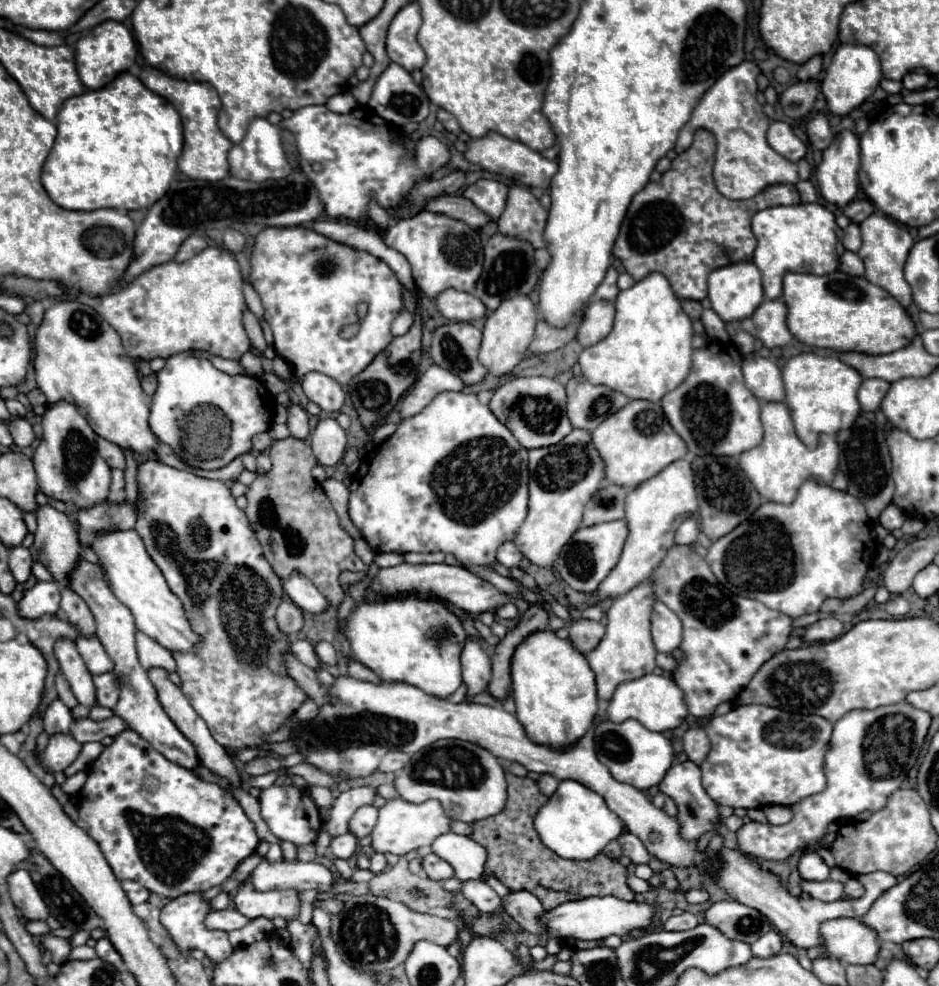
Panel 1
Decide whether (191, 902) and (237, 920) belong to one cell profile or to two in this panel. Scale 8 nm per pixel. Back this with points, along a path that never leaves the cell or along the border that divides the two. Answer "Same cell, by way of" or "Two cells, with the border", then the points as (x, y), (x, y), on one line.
Two cells, with the border (213, 910), (206, 917), (205, 924), (210, 929), (219, 929), (228, 932)

